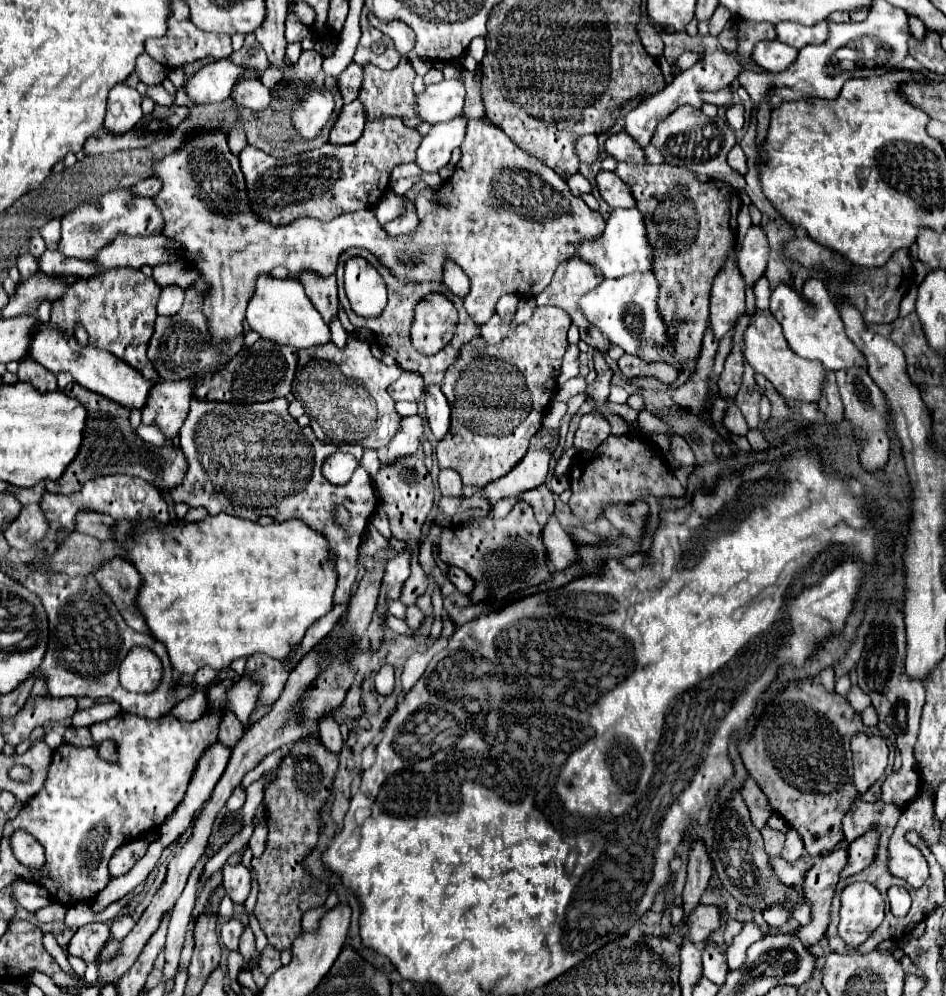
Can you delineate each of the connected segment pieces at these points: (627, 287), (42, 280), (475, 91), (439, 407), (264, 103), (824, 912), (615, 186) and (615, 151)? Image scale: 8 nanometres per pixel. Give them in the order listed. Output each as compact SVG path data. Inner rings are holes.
M637 271L623 275L619 279L605 279L593 291L581 299L581 309L599 327L611 343L617 343L627 353L641 357L643 361L667 361L675 369L681 369L681 363L673 359L673 347L665 337L665 325L655 305L657 297L657 279L651 271Z
M37 271L17 287L13 297L9 297L9 303L3 307L1 317L9 319L17 315L33 315L37 313L41 301L55 301L59 295L63 295L63 291L67 291L67 287L69 283L63 277Z
M465 71L465 83L467 83L467 95L465 95L465 115L471 119L479 119L483 117L483 101L481 101L481 93L479 93L479 83L473 79L473 73Z
M439 385L425 387L425 405L427 405L427 421L437 441L441 441L451 429L451 407L447 397L439 389Z
M259 79L239 83L233 89L233 97L239 105L243 105L243 107L255 111L255 113L269 107L269 89Z
M833 849L829 855L817 857L817 865L813 865L807 873L807 879L803 881L803 891L807 891L807 901L811 905L811 923L801 927L795 935L805 943L805 947L815 945L827 931L827 925L831 921L831 901L835 895L837 881L841 877L841 871L847 867L847 849Z
M601 171L597 173L597 189L599 189L599 195L603 197L603 201L609 205L609 207L633 207L635 203L631 201L631 191L629 187L615 175L615 173L609 173L609 171Z
M627 133L609 135L603 145L603 151L605 151L605 155L613 157L615 161L643 163L643 149L639 149Z

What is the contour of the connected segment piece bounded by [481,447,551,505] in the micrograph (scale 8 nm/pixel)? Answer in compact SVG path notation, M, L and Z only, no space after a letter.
M529 449L525 457L501 479L487 483L481 489L481 495L487 497L491 505L495 505L503 497L513 497L519 491L539 487L545 481L547 469L549 469L549 459L551 459L551 449Z

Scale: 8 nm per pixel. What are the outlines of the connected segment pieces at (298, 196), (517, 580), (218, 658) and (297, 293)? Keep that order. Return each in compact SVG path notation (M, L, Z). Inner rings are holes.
M385 117L379 121L367 123L359 141L351 143L351 145L325 143L319 149L305 151L305 153L285 157L285 159L271 157L253 145L247 145L239 153L239 159L241 159L245 179L247 179L247 189L251 195L251 207L255 207L257 215L263 215L263 219L271 221L273 225L287 225L287 223L301 219L301 217L331 221L337 215L343 215L349 211L371 209L381 199L383 191L389 189L391 169L401 165L401 163L415 161L415 151L417 151L421 139L423 137L417 133L417 129L405 127L405 123L399 117Z
M523 503L515 505L505 519L487 517L481 523L447 527L441 535L437 557L447 565L467 571L477 581L475 591L471 593L473 601L487 599L485 597L487 589L491 589L489 601L493 599L501 601L509 593L515 593L531 585L539 585L541 581L547 581L551 577L545 565L547 555L539 537L541 537L541 525L537 523L533 509L527 503Z
M219 513L213 517L207 515L199 523L185 523L181 519L169 519L169 523L159 523L151 517L137 519L137 521L119 519L111 527L111 539L125 549L129 561L137 567L137 571L141 575L141 587L139 587L139 593L135 597L137 611L145 617L145 623L147 623L151 635L167 647L171 667L173 667L173 671L177 671L181 675L193 675L197 669L201 669L205 665L219 671L219 669L227 667L231 661L239 659L239 657L251 657L253 653L265 653L265 655L281 659L283 655L287 655L291 643L299 643L303 639L307 627L311 623L315 623L319 617L327 615L333 607L333 591L335 591L335 581L337 581L335 563L333 563L335 555L331 553L329 543L323 535L307 529L307 525L297 521L297 519L283 521L283 523L271 523L267 527L253 523L249 519L237 517L237 515L229 515L229 513Z
M259 275L245 317L253 331L257 331L263 339L279 345L291 345L303 349L329 341L329 325L323 321L323 317L307 297L303 285L295 277L277 279L271 275Z

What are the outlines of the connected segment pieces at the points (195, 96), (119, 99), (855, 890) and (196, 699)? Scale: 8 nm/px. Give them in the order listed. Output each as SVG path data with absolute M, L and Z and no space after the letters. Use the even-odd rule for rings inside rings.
M219 59L207 67L201 67L183 83L183 91L195 105L225 101L235 81L245 73L243 67L233 65L227 59Z
M117 83L109 93L105 125L111 131L119 133L131 129L141 117L141 95L137 93L137 89L129 87L127 83Z
M853 883L841 893L839 935L857 945L865 941L883 921L885 901L871 883Z
M195 687L187 699L179 701L169 711L169 717L177 717L177 719L183 719L183 721L195 721L195 719L203 717L205 713L207 713L207 697L205 697L203 689Z

